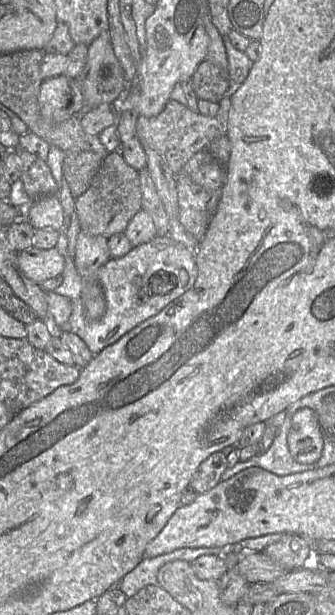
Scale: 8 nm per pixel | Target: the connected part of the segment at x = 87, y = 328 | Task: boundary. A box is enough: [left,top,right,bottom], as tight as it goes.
[53,228,198,355]

